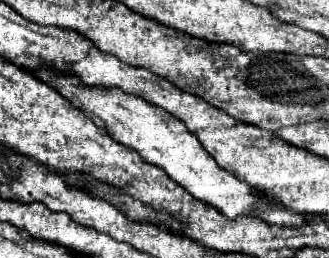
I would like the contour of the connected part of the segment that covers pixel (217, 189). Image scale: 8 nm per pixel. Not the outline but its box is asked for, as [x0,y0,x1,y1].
[34,71,296,221]

